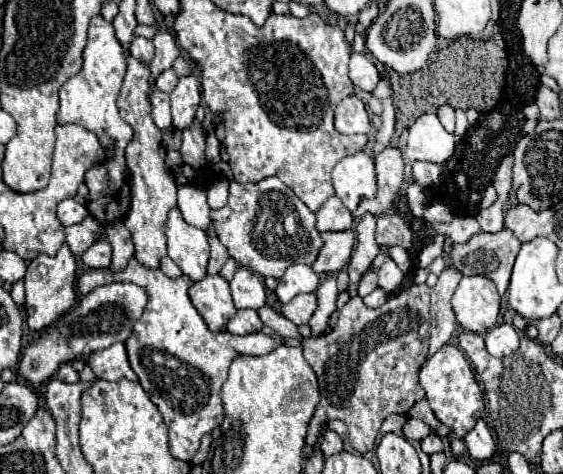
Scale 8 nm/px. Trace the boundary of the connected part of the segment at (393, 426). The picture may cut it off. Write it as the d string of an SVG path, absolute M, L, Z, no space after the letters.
M398 414L388 416L388 418L382 422L382 428L380 428L380 432L378 432L376 441L379 442L386 432L394 432L396 436L402 436L400 424L404 424L404 420L406 420L406 416L398 416Z

